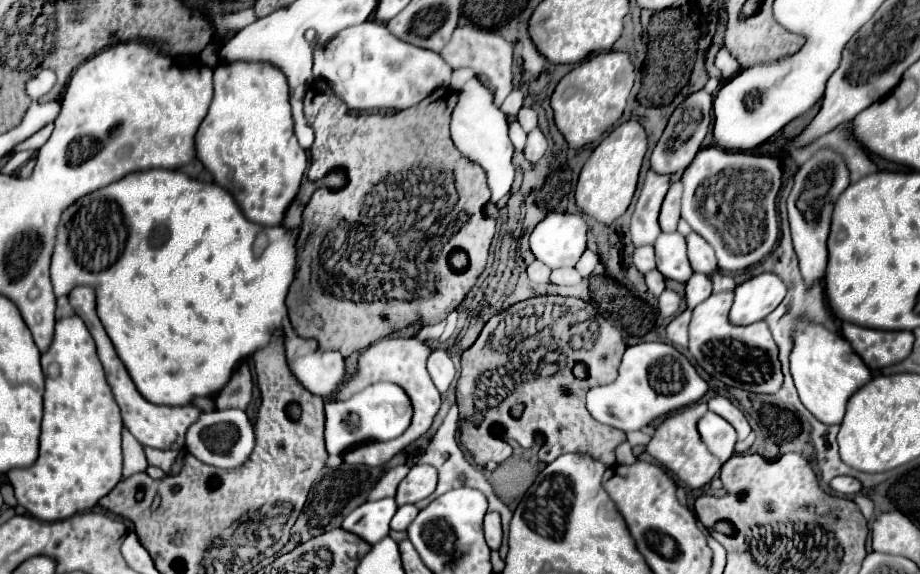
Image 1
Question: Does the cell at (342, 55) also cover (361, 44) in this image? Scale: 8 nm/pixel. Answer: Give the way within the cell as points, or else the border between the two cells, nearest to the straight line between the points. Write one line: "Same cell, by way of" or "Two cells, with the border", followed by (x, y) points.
Same cell, by way of (351, 46)

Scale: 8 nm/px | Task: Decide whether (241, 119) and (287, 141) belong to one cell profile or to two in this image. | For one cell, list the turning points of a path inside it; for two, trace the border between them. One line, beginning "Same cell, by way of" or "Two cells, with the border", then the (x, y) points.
Same cell, by way of (265, 130)

